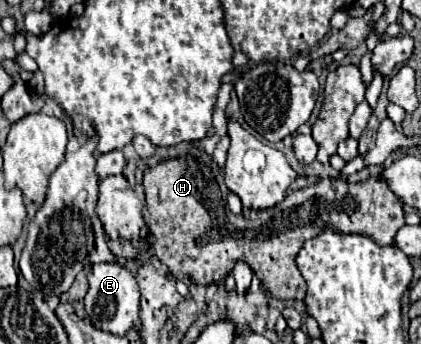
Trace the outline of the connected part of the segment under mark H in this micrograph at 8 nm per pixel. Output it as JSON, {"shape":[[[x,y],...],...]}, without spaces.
{"shape":[[[191,155],[171,157],[147,167],[143,185],[147,197],[145,221],[155,239],[151,251],[167,265],[169,273],[183,271],[195,283],[209,285],[211,281],[223,281],[235,261],[245,259],[275,299],[305,297],[305,279],[291,261],[297,259],[301,245],[325,227],[339,233],[361,233],[379,245],[393,245],[397,229],[405,225],[405,211],[399,197],[379,175],[363,183],[323,179],[317,185],[289,193],[271,209],[241,215],[233,215],[227,207],[221,207],[221,191],[211,167]]]}

